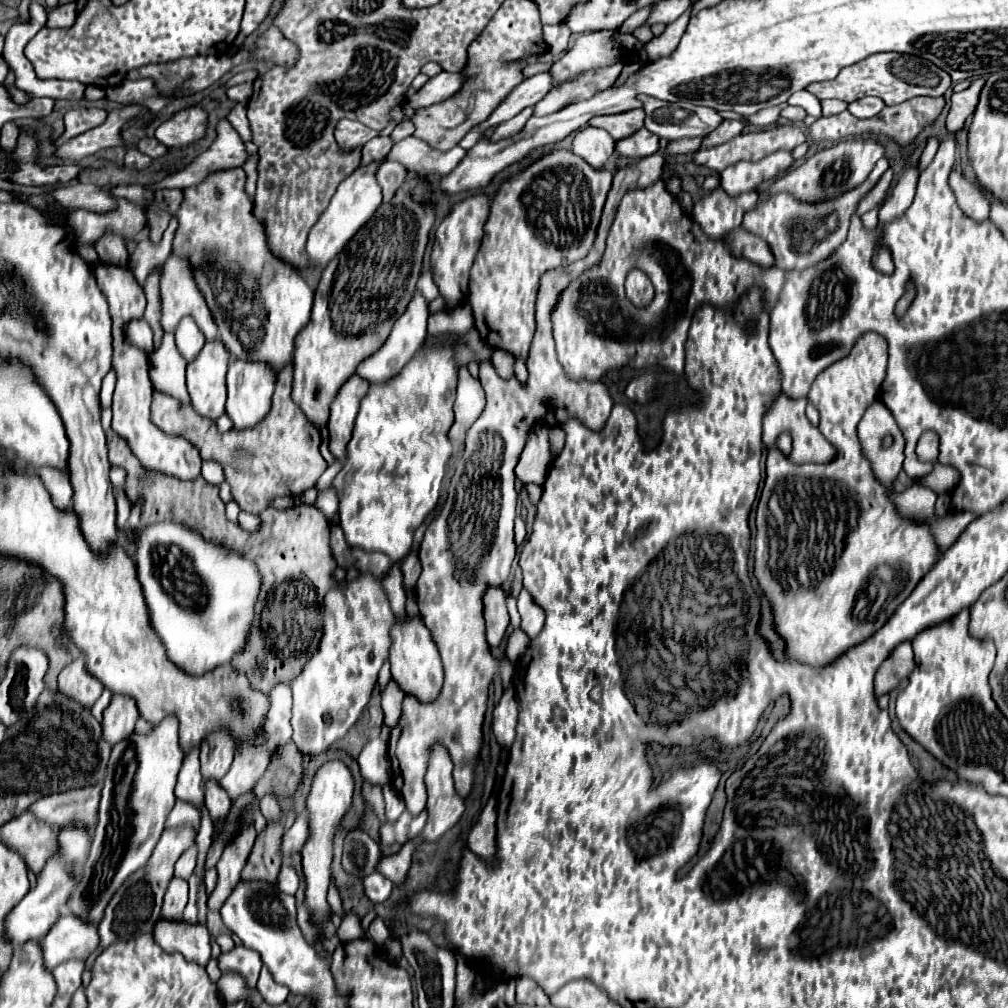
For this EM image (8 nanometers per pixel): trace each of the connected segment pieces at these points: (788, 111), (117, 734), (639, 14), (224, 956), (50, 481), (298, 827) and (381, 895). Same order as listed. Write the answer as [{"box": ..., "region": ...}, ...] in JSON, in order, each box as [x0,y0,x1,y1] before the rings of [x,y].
[{"box":[780,105,807,122],"region":[[[788,105],[781,111],[780,115],[794,122],[802,121],[807,116],[807,113],[799,106]]]},{"box":[103,694,139,744],"region":[[[115,694],[111,698],[111,704],[103,712],[103,738],[109,744],[119,742],[121,738],[127,738],[129,732],[133,732],[135,722],[137,722],[139,710],[133,702],[131,696],[121,696]]]},{"box":[621,6,651,34],"region":[[[645,6],[645,8],[641,8],[641,10],[637,10],[635,14],[631,14],[623,24],[621,24],[621,32],[627,32],[627,34],[631,34],[635,28],[639,28],[645,20],[647,20],[647,16],[649,16],[649,10],[651,10],[651,6]]]},{"box":[219,946,263,986],"region":[[[233,946],[233,950],[219,954],[219,968],[237,970],[241,972],[241,976],[245,976],[247,986],[255,986],[259,972],[263,968],[263,962],[261,962],[261,956],[255,954],[255,950],[249,950],[245,946]]]},{"box":[41,470,73,508],"region":[[[41,470],[41,480],[45,482],[47,490],[53,496],[53,502],[57,502],[57,506],[61,508],[69,508],[71,506],[71,496],[73,496],[73,488],[69,478],[65,478],[65,474],[57,474],[55,470]]]},{"box":[281,814,307,858],"region":[[[301,814],[301,816],[297,816],[295,824],[281,838],[283,858],[289,858],[293,852],[299,852],[301,846],[305,844],[305,838],[307,838],[307,816]]]},{"box":[362,871,392,904],"region":[[[378,871],[370,874],[369,877],[363,878],[362,882],[365,895],[373,904],[386,901],[391,895],[392,882]]]}]

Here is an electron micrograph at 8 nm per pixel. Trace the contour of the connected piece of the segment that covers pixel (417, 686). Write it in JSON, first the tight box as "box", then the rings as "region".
{"box":[391,616,443,700],"region":[[[395,616],[395,622],[391,626],[391,674],[393,680],[401,686],[403,692],[409,692],[417,698],[429,700],[435,698],[441,690],[443,682],[443,666],[439,650],[431,638],[431,632],[425,628],[425,622],[421,616]]]}

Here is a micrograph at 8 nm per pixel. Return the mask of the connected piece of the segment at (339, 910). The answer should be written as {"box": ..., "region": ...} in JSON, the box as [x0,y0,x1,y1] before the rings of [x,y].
{"box":[327,876,345,916],"region":[[[331,876],[331,884],[329,886],[327,900],[334,913],[340,916],[343,916],[345,914],[345,910],[343,909],[342,901],[340,899],[339,892],[335,886],[333,876]]]}

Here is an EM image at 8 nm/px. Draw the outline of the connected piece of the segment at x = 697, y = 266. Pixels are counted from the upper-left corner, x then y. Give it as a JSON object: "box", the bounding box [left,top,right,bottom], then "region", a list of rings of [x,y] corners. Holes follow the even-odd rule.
{"box":[551,180,785,382],"region":[[[659,180],[651,188],[629,190],[617,208],[601,262],[589,266],[561,292],[561,304],[553,310],[551,320],[557,344],[557,360],[569,380],[593,382],[611,368],[631,366],[641,370],[651,364],[659,364],[681,374],[685,358],[683,344],[693,310],[697,306],[713,304],[715,308],[731,310],[737,306],[739,298],[755,286],[765,290],[763,296],[767,314],[779,302],[779,294],[785,284],[783,270],[777,266],[763,268],[747,258],[735,258],[723,240],[705,236],[687,216],[683,234],[681,222],[669,214],[673,202],[675,198]],[[699,232],[701,238],[695,238]],[[633,268],[643,270],[653,282],[653,306],[667,304],[669,308],[641,310],[629,302],[623,282],[627,272]],[[661,298],[667,302],[661,302]]]}

